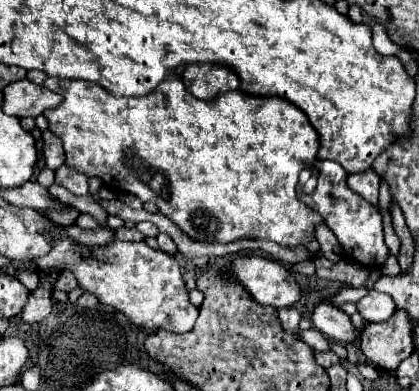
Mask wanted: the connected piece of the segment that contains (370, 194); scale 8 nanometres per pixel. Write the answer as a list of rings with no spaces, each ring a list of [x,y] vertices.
[[[369,169],[363,173],[353,173],[347,177],[349,187],[359,193],[363,199],[367,199],[371,205],[377,205],[377,191],[379,191],[379,175]]]

